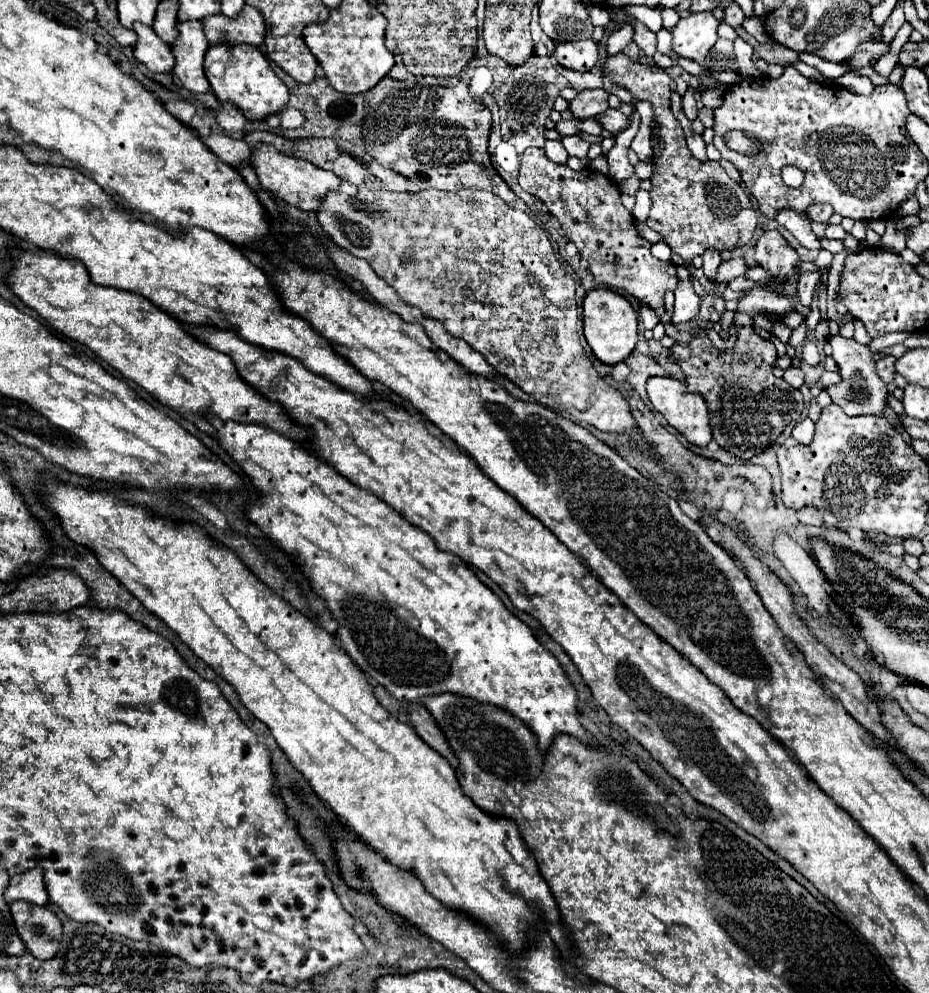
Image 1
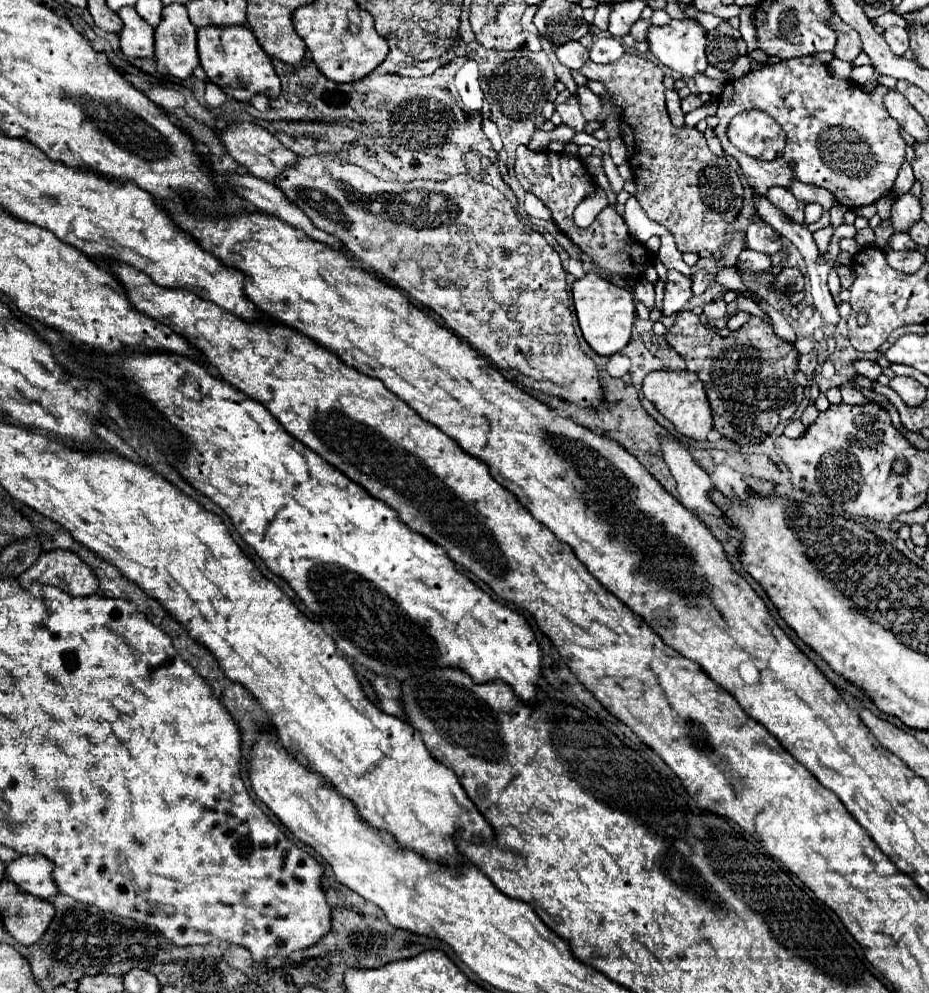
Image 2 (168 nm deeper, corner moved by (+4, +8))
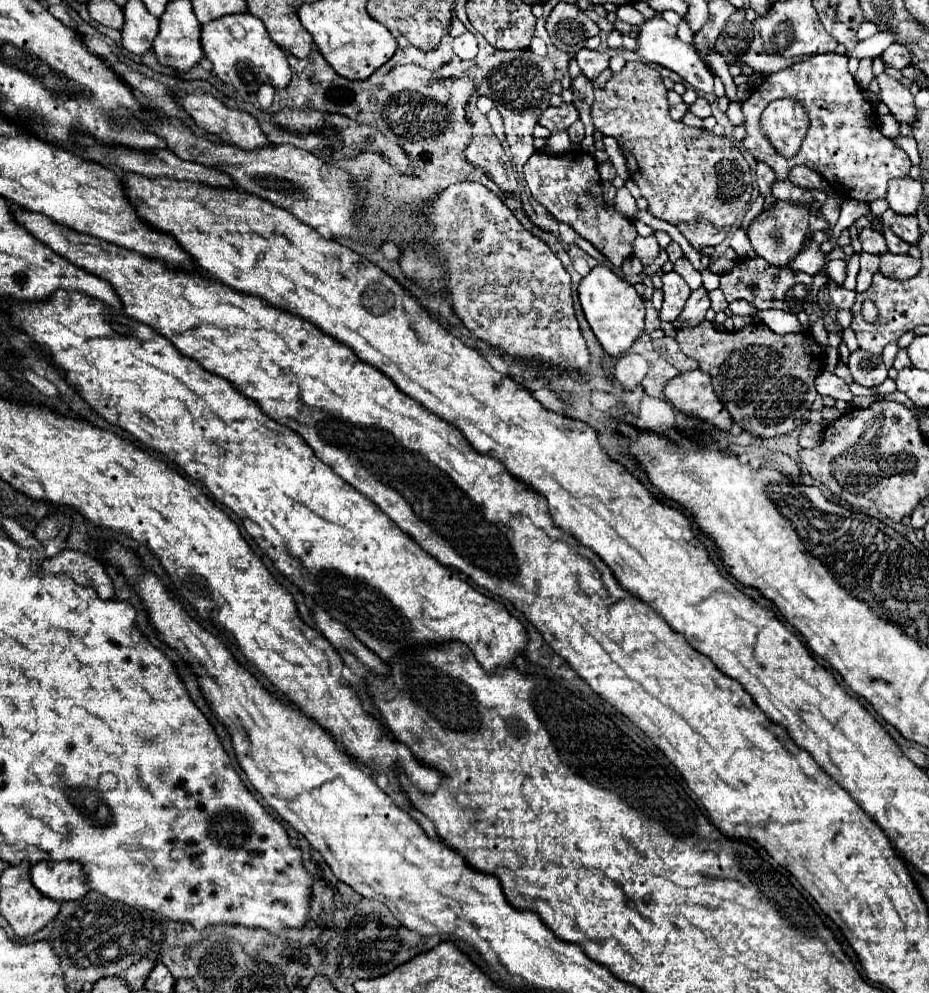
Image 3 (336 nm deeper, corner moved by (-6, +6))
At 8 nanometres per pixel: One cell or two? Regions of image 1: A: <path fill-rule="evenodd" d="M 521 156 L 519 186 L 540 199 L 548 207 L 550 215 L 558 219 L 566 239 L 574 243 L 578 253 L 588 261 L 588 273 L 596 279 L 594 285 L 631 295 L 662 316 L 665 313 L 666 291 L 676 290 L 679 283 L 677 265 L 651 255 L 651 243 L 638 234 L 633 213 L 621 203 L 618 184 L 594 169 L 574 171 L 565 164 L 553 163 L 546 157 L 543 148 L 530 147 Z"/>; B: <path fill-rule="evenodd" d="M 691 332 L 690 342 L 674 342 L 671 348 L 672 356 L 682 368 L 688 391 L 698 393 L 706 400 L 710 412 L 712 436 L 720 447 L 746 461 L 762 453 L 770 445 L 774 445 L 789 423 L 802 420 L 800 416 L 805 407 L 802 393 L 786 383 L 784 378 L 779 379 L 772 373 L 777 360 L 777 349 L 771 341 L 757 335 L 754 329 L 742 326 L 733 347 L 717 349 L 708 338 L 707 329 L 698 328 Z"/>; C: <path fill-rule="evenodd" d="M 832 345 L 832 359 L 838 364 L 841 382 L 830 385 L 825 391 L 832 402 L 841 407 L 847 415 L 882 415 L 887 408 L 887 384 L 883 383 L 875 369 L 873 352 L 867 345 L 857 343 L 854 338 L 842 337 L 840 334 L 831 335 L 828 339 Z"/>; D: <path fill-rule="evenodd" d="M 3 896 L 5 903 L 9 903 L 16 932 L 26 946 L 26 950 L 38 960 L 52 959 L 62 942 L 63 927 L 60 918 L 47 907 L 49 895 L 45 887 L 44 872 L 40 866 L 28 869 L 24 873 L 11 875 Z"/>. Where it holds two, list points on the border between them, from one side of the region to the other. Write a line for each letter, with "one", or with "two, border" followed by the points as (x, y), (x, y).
A: one
B: one
C: one
D: two, border (9, 903), (16, 899), (23, 899), (34, 904), (46, 906)

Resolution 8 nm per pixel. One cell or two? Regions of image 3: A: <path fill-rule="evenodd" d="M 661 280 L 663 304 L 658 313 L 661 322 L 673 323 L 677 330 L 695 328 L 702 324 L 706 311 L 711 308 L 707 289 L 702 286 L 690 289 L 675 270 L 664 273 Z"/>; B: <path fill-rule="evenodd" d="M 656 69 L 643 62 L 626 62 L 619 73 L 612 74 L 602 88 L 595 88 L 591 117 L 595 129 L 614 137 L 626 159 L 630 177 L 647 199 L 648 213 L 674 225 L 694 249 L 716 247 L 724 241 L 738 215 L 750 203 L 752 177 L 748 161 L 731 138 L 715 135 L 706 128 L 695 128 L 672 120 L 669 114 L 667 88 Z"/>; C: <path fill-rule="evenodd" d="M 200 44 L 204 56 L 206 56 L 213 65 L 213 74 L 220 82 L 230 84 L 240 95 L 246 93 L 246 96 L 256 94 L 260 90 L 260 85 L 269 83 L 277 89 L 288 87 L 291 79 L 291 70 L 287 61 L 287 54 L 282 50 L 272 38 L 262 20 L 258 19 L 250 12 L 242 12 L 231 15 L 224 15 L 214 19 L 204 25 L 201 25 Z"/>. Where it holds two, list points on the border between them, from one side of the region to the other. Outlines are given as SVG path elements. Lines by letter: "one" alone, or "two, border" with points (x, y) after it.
A: two, border (693, 290), (683, 306), (673, 322)
B: one
C: one

